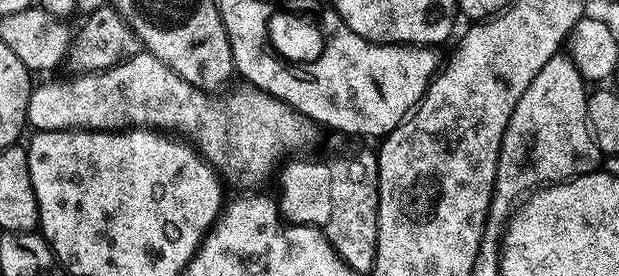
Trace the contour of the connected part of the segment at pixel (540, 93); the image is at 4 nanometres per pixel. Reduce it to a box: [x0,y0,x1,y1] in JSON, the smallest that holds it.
[481,53,601,256]

